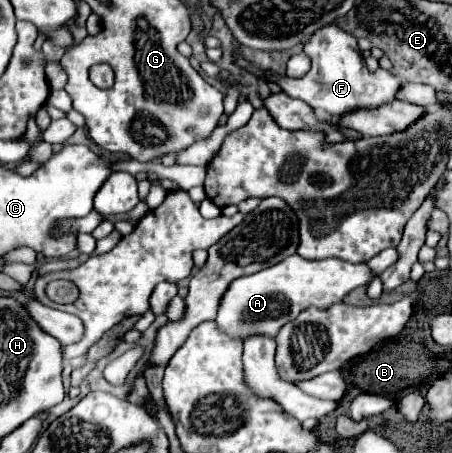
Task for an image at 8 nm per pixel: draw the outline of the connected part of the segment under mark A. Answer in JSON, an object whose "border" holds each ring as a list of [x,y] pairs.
{"border":[[[291,255],[269,269],[235,279],[221,299],[215,321],[221,331],[231,337],[245,339],[253,333],[277,335],[287,321],[295,319],[307,307],[313,305],[317,309],[329,309],[331,305],[341,303],[353,289],[369,285],[373,277],[375,273],[367,267],[367,263],[349,263],[343,259],[307,261],[299,255]]]}

